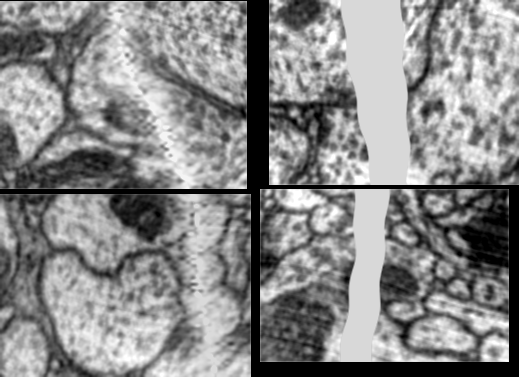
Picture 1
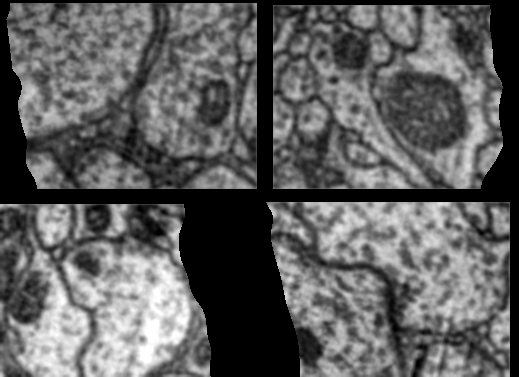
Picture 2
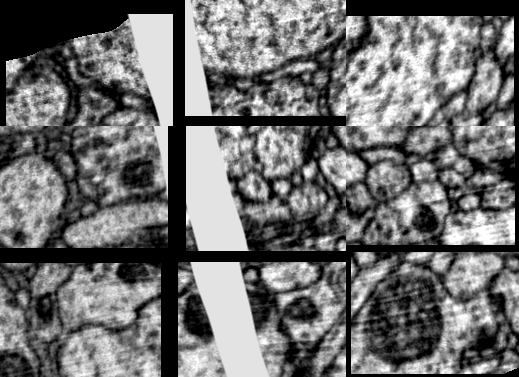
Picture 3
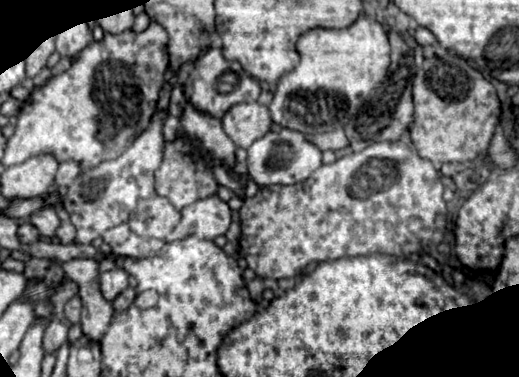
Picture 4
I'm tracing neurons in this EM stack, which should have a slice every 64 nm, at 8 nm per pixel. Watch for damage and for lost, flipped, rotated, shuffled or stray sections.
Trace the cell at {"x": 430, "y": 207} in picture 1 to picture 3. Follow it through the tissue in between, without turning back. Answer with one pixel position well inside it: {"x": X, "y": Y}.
{"x": 425, "y": 139}

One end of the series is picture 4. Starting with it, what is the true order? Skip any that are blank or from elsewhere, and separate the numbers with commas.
4, 1, 2, 3

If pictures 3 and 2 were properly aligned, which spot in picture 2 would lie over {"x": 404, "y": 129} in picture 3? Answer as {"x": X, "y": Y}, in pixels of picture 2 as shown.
{"x": 493, "y": 247}

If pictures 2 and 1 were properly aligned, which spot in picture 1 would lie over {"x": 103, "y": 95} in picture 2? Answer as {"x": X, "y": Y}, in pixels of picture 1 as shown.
{"x": 143, "y": 32}

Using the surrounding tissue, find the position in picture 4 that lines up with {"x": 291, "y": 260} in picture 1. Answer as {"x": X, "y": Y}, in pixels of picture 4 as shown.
{"x": 156, "y": 161}

